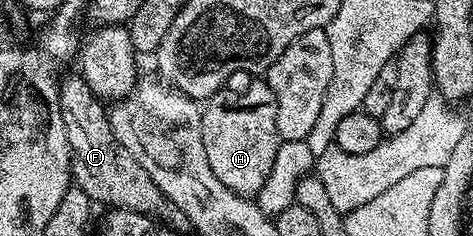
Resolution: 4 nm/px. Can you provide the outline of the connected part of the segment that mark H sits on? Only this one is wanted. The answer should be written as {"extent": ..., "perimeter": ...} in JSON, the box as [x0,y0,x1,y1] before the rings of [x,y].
{"extent":[201,82,280,198],"perimeter":[[[265,82],[251,84],[240,92],[220,90],[202,105],[201,134],[205,138],[205,154],[213,174],[239,196],[255,198],[265,185],[273,168],[280,143],[277,134],[277,102],[273,90]]]}

